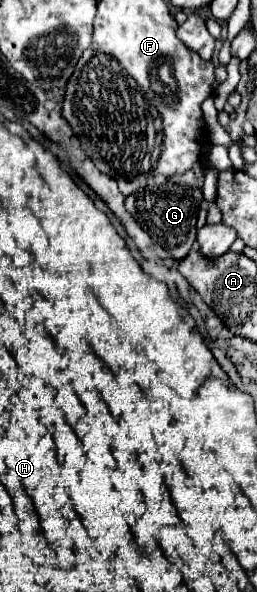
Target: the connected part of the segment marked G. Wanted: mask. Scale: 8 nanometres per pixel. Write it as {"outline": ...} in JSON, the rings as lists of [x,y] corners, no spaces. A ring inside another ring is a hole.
{"outline":[[[167,180],[157,188],[139,188],[125,198],[127,212],[135,216],[141,228],[149,232],[149,236],[153,236],[153,240],[157,240],[157,244],[161,244],[177,260],[185,258],[195,242],[195,234],[197,234],[195,222],[197,222],[197,212],[201,202],[203,202],[201,188],[193,188],[173,180]]]}

